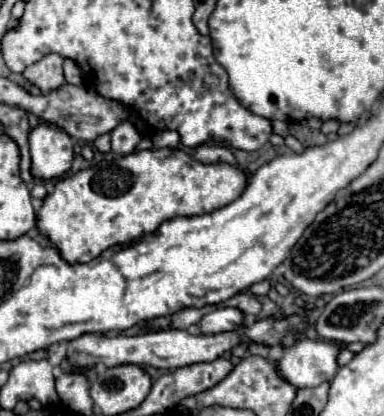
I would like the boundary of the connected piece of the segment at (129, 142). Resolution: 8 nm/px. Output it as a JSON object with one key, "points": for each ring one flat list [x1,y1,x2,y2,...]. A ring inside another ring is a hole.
{"points":[[121,121,121,125,117,125,117,129,111,131,111,147,119,155,133,153,139,139,141,139,141,135,131,121]]}

